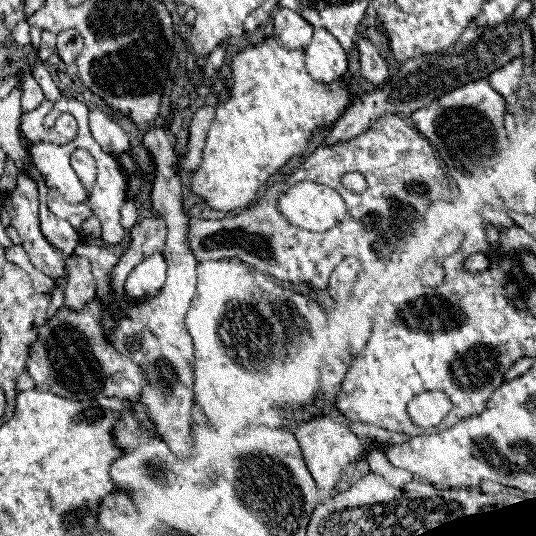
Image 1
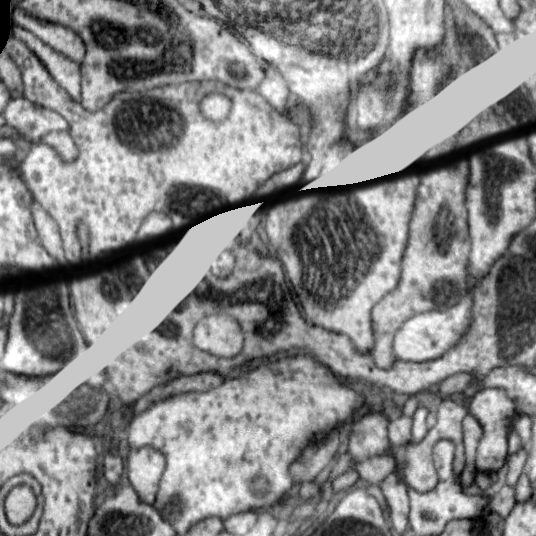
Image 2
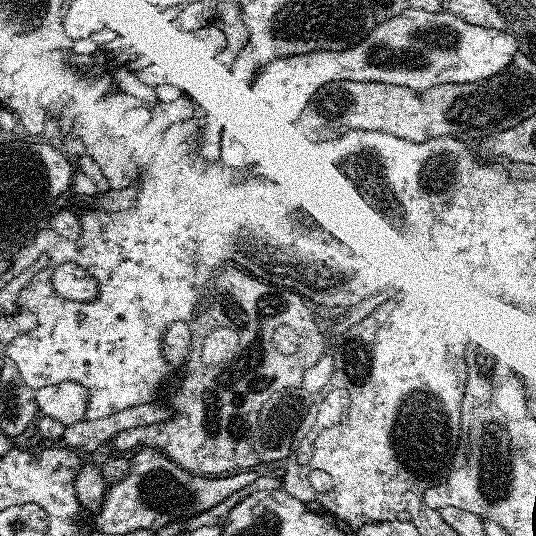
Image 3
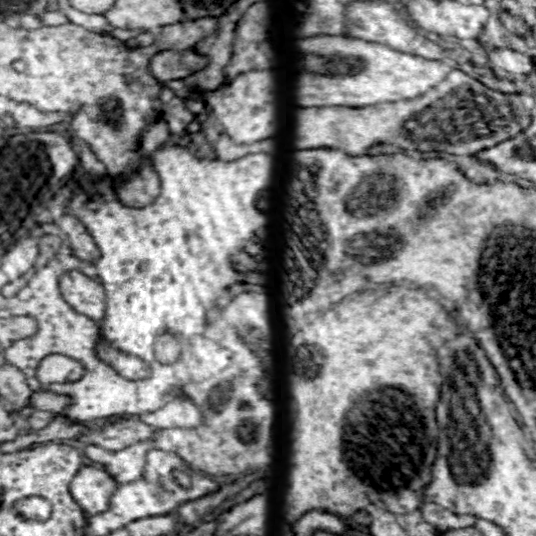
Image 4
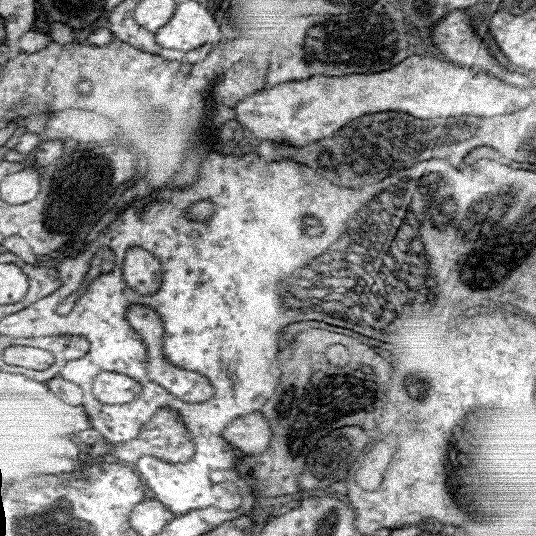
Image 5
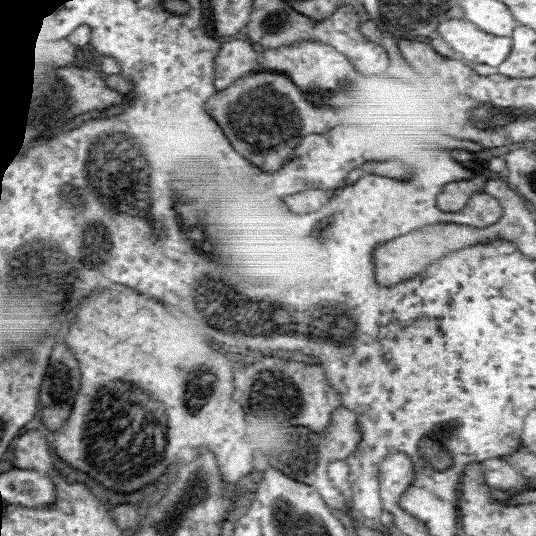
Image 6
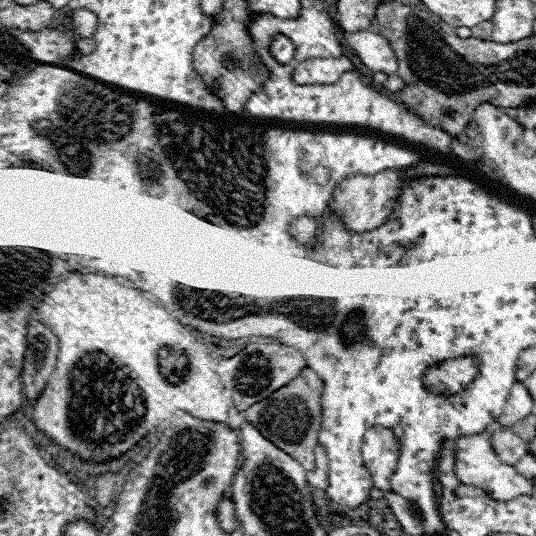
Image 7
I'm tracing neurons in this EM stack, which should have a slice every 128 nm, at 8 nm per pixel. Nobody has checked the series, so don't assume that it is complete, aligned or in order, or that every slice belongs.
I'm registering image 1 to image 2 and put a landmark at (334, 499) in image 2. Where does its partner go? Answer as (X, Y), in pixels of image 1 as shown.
(154, 103)

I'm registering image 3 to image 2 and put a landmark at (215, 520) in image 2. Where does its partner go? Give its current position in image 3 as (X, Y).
(32, 315)

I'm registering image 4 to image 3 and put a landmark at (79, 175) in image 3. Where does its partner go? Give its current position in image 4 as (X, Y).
(89, 172)

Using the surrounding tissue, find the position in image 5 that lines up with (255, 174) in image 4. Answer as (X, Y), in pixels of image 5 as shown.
(297, 196)

